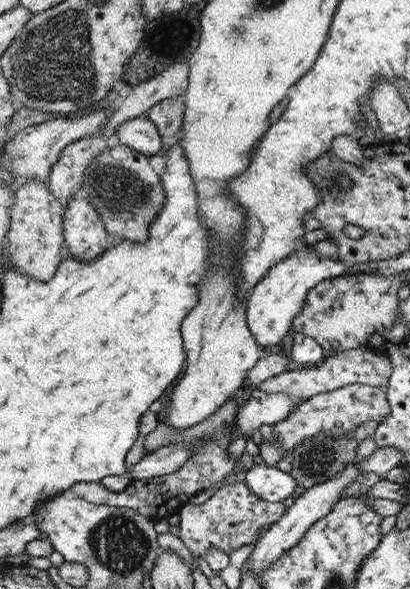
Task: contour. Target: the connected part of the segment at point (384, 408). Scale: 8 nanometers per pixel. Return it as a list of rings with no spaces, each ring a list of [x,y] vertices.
[[[352,384],[345,385],[334,392],[322,393],[301,401],[285,421],[272,425],[277,439],[264,441],[255,450],[263,457],[268,466],[274,466],[286,455],[286,451],[292,453],[292,449],[304,440],[318,435],[331,435],[335,438],[345,436],[354,431],[364,421],[379,421],[389,419],[392,407],[389,405],[388,395],[384,388]]]

